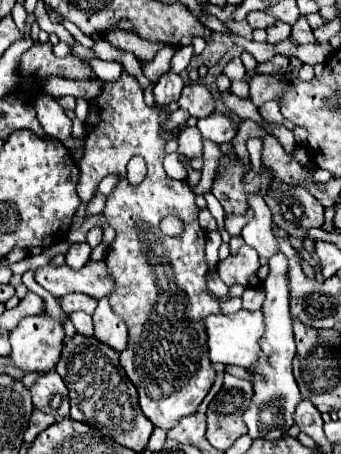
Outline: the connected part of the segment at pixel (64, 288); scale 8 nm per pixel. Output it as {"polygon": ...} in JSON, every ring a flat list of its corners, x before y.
{"polygon":[[87,262,81,270,73,270,69,266,43,266,35,270,35,280,55,298,61,298,69,292,81,292,95,300,101,300,115,288,105,262]]}

